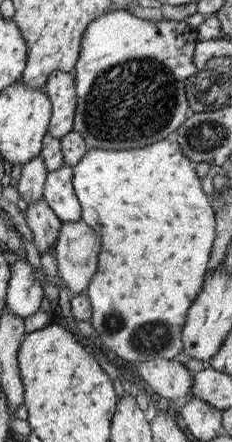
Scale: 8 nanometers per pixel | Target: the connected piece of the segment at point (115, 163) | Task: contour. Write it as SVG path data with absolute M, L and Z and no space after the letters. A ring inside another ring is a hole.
M173 137L164 138L158 141L158 143L152 143L152 145L146 145L146 147L134 148L134 149L124 149L122 151L112 151L112 149L88 149L87 152L80 158L80 161L76 162L76 165L72 166L72 178L71 185L72 189L74 189L74 195L76 195L78 203L80 205L80 217L81 221L84 221L98 237L100 237L100 241L104 241L104 243L100 243L100 251L98 251L98 263L96 264L96 272L92 274L92 278L90 278L90 282L86 286L84 291L86 297L88 297L88 301L90 301L90 325L92 325L93 336L95 339L92 341L96 345L98 345L104 352L108 355L112 354L116 355L118 359L121 361L152 361L156 359L172 359L174 355L176 355L182 349L182 341L180 341L180 332L182 332L182 326L184 326L184 320L186 320L186 312L188 311L190 305L192 305L192 301L196 299L196 295L198 295L198 291L200 291L200 287L202 287L202 281L204 281L204 275L207 271L206 266L208 265L208 260L210 257L210 245L212 245L212 239L214 239L214 230L215 230L215 219L213 209L211 207L211 203L208 202L208 199L202 192L202 187L200 183L200 178L196 176L196 172L194 171L195 165L193 164L186 155L182 155L182 151L180 151L180 145L176 143Z

